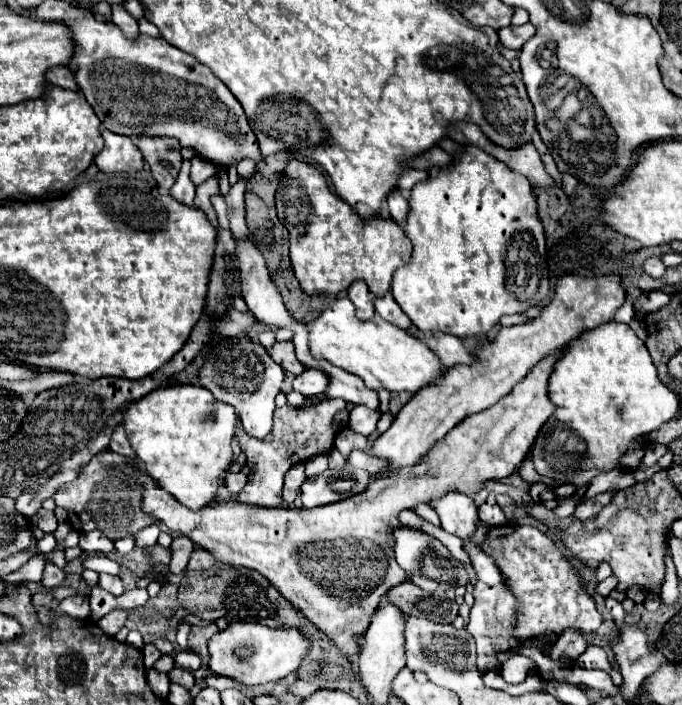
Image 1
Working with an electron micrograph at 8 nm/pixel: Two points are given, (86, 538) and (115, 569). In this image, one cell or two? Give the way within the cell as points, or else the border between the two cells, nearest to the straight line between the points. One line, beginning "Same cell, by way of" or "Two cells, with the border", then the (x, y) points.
Two cells, with the border (84, 554), (96, 553), (103, 554), (105, 556), (111, 556)

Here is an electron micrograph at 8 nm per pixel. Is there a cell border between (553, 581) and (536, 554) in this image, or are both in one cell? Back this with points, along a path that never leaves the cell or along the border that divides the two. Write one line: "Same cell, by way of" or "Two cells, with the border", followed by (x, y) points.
Same cell, by way of (543, 571)

